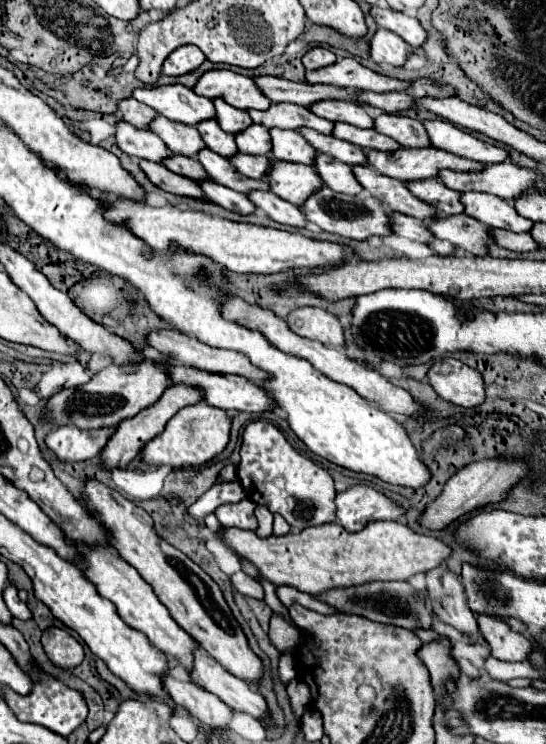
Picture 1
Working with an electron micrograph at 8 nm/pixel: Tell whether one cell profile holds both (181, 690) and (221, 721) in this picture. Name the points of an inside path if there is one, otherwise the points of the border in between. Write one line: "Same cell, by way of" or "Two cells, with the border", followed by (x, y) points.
Same cell, by way of (210, 699)

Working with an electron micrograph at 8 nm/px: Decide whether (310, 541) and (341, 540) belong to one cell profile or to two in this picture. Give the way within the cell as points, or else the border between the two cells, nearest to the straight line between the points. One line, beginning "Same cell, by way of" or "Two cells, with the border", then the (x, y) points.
Same cell, by way of (326, 544)

